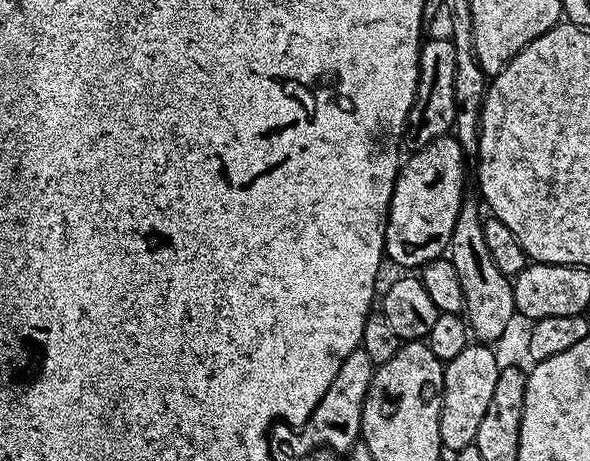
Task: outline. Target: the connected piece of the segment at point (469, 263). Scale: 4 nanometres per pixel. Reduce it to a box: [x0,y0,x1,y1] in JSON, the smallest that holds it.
[446,198,517,342]

